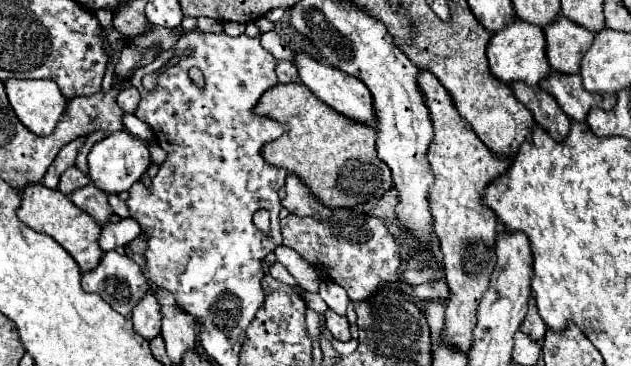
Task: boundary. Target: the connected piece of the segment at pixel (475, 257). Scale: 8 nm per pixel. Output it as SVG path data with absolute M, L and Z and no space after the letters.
M427 70L419 72L419 88L427 96L431 108L431 120L435 124L435 140L427 154L431 170L435 172L435 184L431 188L431 212L435 216L435 232L441 240L445 280L451 290L445 312L443 338L451 340L459 350L469 350L473 344L473 328L477 324L477 306L483 292L489 288L489 278L495 268L495 236L497 216L483 204L487 186L505 174L511 166L505 158L495 156L485 148L469 123L457 112L449 92Z

